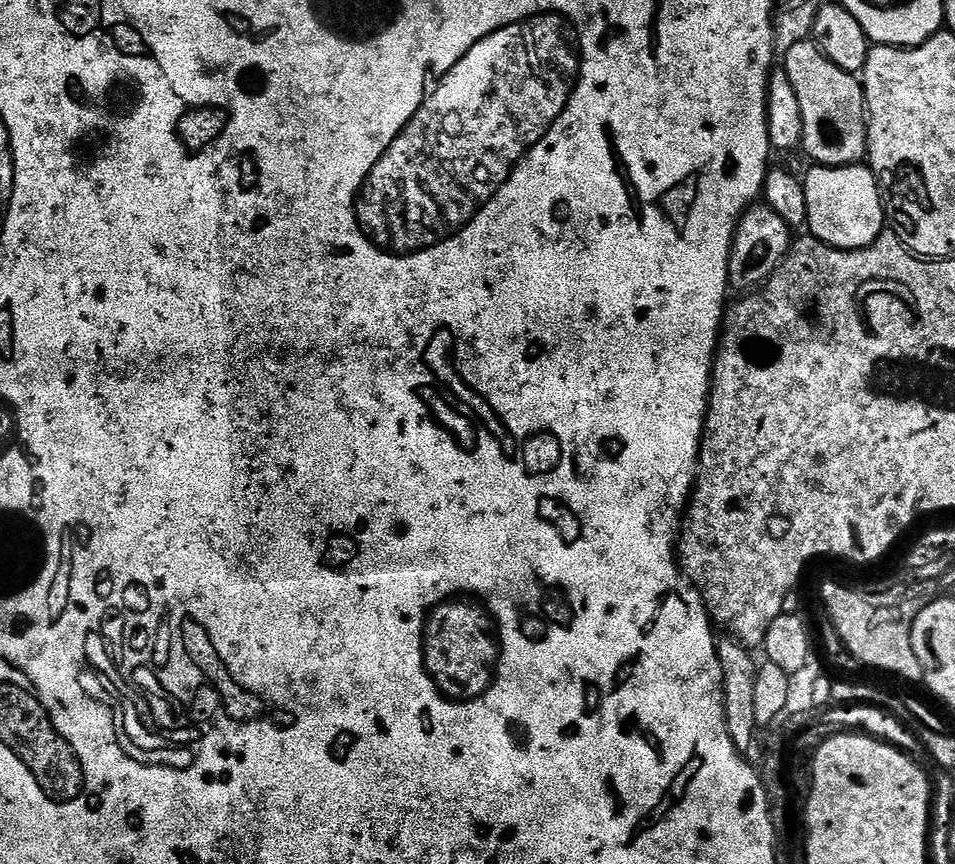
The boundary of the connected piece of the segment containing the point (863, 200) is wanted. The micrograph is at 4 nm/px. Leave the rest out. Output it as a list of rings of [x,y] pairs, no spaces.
[[[863,163],[850,166],[812,166],[803,177],[806,194],[807,231],[835,248],[865,248],[885,231],[884,197],[871,167]]]

